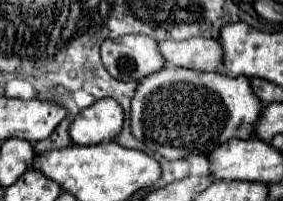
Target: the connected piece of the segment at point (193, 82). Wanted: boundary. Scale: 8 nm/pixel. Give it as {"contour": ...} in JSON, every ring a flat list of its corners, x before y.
{"contour":[[164,67,158,73,144,77,132,97,132,133,152,153,160,153,166,159,186,159,188,155,210,155,218,145,232,137,252,137,258,117,262,117,262,101,254,97,248,77,226,77,224,73,202,73,182,67]]}

